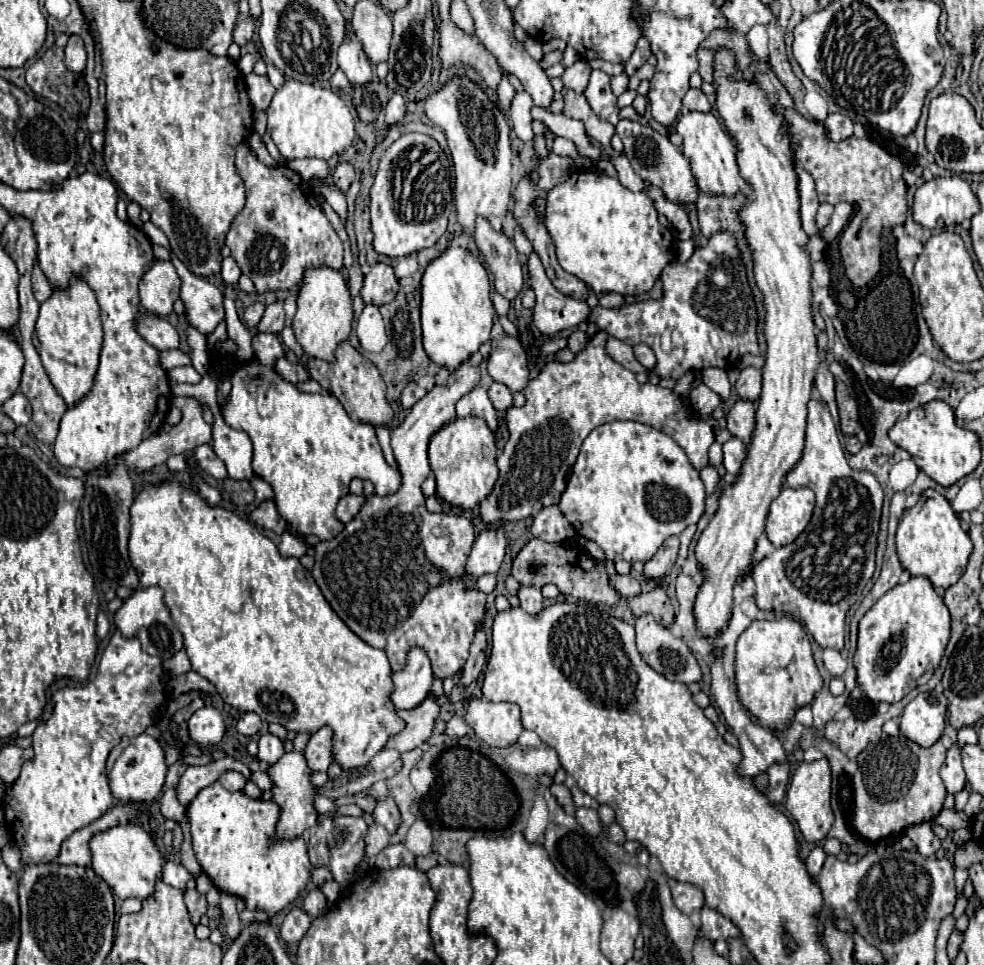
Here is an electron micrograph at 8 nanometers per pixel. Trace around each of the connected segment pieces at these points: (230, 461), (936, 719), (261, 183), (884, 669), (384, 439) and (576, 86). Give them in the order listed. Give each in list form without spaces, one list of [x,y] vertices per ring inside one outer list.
[[[210,400],[210,410],[214,412],[214,426],[212,426],[212,438],[214,438],[214,452],[216,456],[226,464],[228,476],[234,480],[252,478],[252,442],[250,436],[242,430],[230,428],[220,414],[220,406],[216,400]]]
[[[934,690],[920,692],[900,716],[900,732],[920,744],[922,748],[930,748],[944,732],[948,700],[944,694]]]
[[[246,144],[236,148],[236,170],[246,186],[244,216],[236,216],[226,236],[226,246],[240,270],[252,278],[258,292],[294,288],[306,268],[342,268],[344,248],[320,204],[312,196],[310,184],[288,166],[268,168],[258,162]]]
[[[912,576],[908,582],[898,584],[888,590],[860,620],[858,626],[858,648],[854,654],[854,666],[858,670],[858,684],[864,688],[864,694],[874,702],[898,702],[912,688],[926,684],[934,670],[938,668],[946,644],[950,640],[950,612],[944,604],[944,598],[934,590],[932,582],[926,576]]]
[[[378,426],[376,428],[376,434],[378,434],[378,440],[380,440],[380,446],[382,446],[382,452],[384,452],[384,458],[386,462],[398,470],[398,464],[396,464],[396,458],[392,454],[392,448],[390,448],[390,430],[386,426]]]
[[[578,60],[572,66],[568,66],[562,74],[562,82],[566,88],[574,90],[574,92],[584,92],[588,86],[588,78],[590,78],[590,64],[586,60]]]

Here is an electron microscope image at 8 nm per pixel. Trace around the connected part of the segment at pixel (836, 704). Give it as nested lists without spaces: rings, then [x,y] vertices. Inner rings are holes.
[[[824,682],[820,696],[814,700],[812,704],[812,712],[814,712],[814,730],[822,730],[826,726],[826,722],[832,720],[832,716],[846,704],[844,696],[832,696],[828,690],[828,682]]]

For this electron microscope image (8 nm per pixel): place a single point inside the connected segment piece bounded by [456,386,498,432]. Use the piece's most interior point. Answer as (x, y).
(477, 403)

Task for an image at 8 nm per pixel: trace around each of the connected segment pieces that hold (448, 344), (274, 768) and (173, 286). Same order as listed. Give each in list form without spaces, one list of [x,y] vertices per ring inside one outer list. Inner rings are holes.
[[[448,248],[440,258],[432,260],[422,278],[422,332],[424,332],[424,350],[428,358],[444,366],[448,372],[454,372],[466,358],[480,350],[482,344],[490,342],[494,308],[490,300],[490,280],[476,256],[464,248]]]
[[[286,752],[276,764],[272,764],[268,768],[268,774],[272,776],[274,780],[274,796],[272,800],[282,808],[280,812],[280,820],[278,820],[278,826],[276,826],[276,832],[278,836],[286,836],[286,838],[294,838],[294,836],[300,836],[306,828],[314,826],[318,822],[318,812],[314,810],[312,806],[312,798],[314,798],[314,786],[310,782],[310,768],[308,764],[304,762],[304,754],[298,754],[298,752]]]
[[[156,260],[140,278],[140,302],[150,314],[168,316],[180,294],[180,278],[172,262]]]

